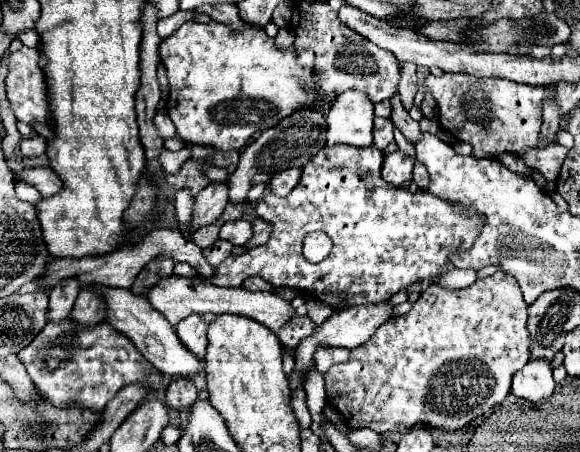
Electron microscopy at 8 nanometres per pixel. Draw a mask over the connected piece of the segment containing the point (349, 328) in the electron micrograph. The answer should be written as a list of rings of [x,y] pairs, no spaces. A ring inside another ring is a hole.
[[[375,304],[375,306],[351,306],[351,308],[343,308],[343,310],[337,310],[331,318],[327,318],[323,324],[317,326],[317,330],[303,338],[299,342],[299,346],[295,348],[295,368],[293,372],[287,376],[289,378],[289,386],[291,390],[297,390],[297,388],[303,388],[305,384],[305,376],[311,368],[315,368],[315,352],[319,348],[337,348],[337,346],[345,346],[345,348],[357,348],[361,344],[365,344],[373,334],[375,330],[391,318],[391,306],[385,306],[385,304]]]

